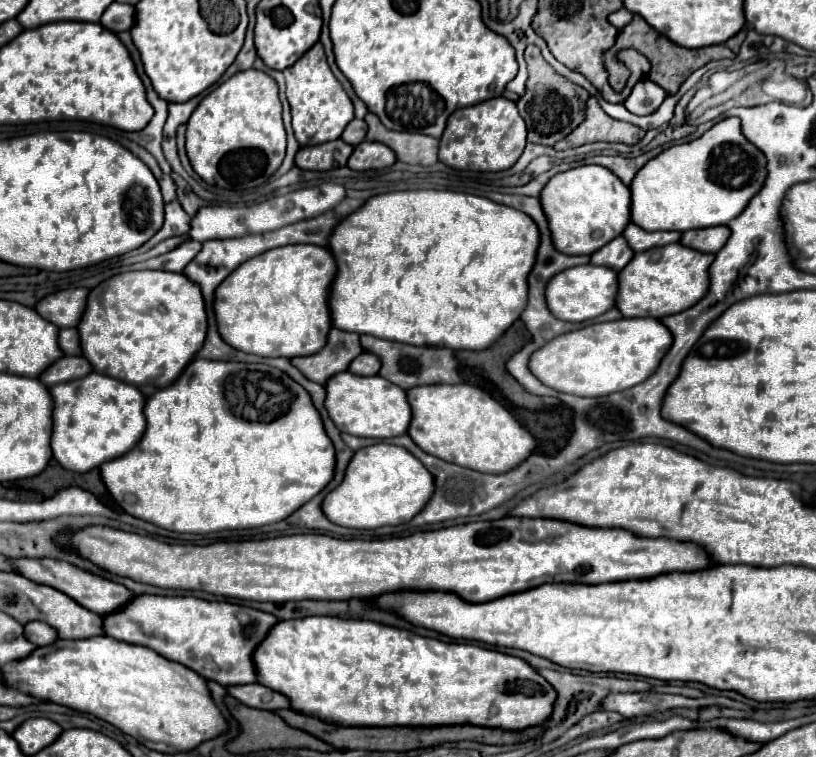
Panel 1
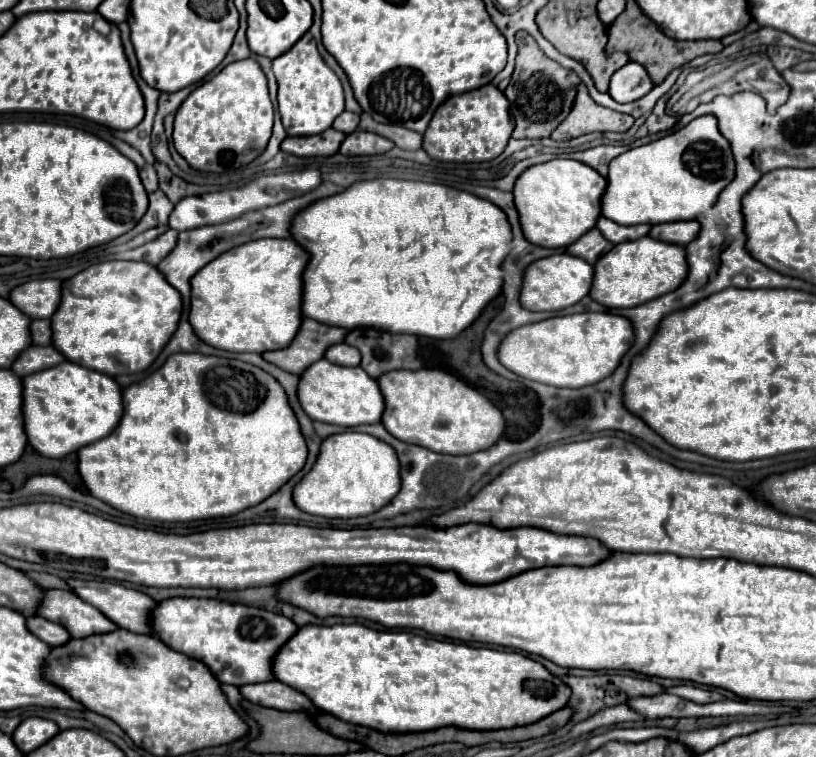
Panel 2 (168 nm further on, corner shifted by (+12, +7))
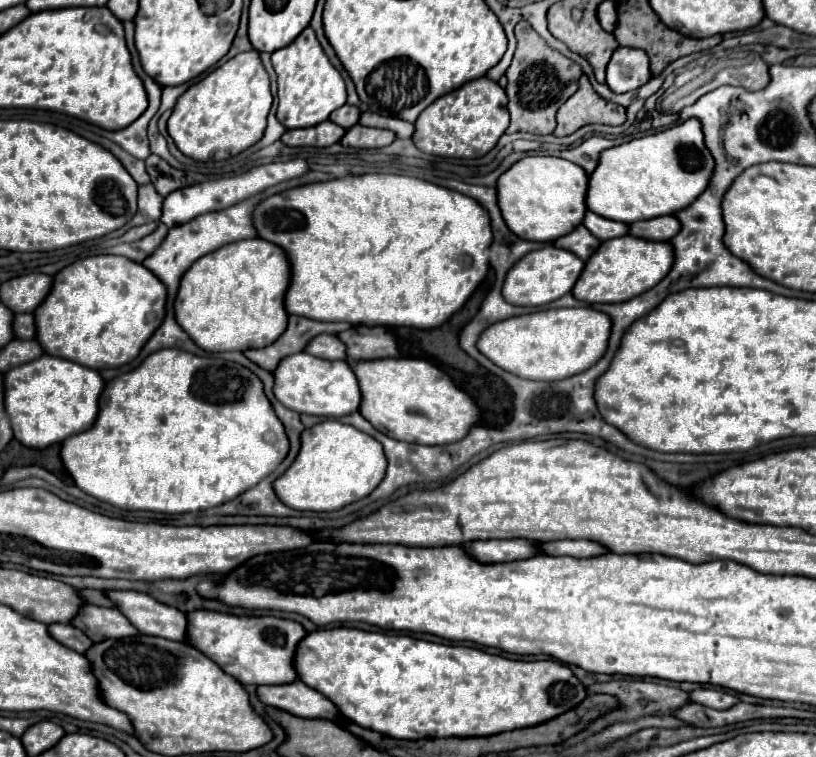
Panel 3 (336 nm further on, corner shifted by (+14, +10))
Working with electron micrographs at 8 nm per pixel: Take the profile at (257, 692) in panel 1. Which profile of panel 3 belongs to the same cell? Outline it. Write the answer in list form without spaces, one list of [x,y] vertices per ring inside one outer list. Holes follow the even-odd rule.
[[[301,680],[281,686],[259,686],[257,694],[265,704],[285,710],[299,718],[325,718],[325,720],[339,718],[337,706],[321,692],[303,684]]]

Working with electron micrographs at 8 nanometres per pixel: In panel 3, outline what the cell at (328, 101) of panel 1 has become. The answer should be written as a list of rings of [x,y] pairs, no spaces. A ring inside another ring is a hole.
[[[307,26],[289,46],[275,50],[271,54],[271,62],[279,78],[277,120],[285,128],[299,128],[287,124],[315,126],[319,122],[325,122],[333,110],[345,104],[345,82],[341,74],[327,60],[311,26]]]

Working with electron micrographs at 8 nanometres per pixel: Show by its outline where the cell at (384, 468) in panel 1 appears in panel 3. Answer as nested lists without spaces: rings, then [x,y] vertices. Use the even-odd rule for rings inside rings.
[[[325,420],[301,434],[301,448],[293,464],[273,482],[277,498],[295,510],[331,512],[365,498],[385,476],[381,444],[339,420]]]

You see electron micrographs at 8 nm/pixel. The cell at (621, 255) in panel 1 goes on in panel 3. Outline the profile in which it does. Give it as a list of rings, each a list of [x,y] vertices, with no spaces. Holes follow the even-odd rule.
[[[577,226],[571,234],[567,234],[565,238],[557,238],[553,244],[555,244],[557,248],[571,250],[577,258],[585,260],[585,258],[589,258],[589,256],[597,250],[597,246],[599,246],[601,242],[599,242],[585,226]]]

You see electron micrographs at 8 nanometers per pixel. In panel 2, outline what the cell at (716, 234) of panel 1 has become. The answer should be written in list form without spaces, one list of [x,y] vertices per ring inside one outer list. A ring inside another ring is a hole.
[[[675,221],[675,223],[661,223],[651,227],[651,237],[665,241],[665,243],[675,243],[675,245],[689,245],[697,235],[699,235],[701,225],[697,221]]]

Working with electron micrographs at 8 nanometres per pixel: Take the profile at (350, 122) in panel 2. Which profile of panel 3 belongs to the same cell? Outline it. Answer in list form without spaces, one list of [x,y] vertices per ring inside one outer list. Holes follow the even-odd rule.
[[[345,104],[345,106],[337,108],[337,110],[331,114],[331,118],[329,118],[329,120],[331,120],[331,122],[335,122],[335,124],[339,124],[341,128],[349,130],[351,126],[355,126],[355,124],[357,124],[359,116],[361,116],[361,112],[359,112],[359,108],[357,108],[357,106],[349,106],[349,104]]]

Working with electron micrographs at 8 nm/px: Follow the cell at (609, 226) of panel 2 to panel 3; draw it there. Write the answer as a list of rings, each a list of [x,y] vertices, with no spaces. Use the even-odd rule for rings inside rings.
[[[587,212],[581,224],[585,224],[585,228],[587,228],[595,238],[599,238],[601,242],[603,242],[603,240],[611,240],[611,238],[619,238],[619,236],[625,236],[625,234],[627,234],[627,224],[601,218],[601,216],[593,214],[593,212]]]

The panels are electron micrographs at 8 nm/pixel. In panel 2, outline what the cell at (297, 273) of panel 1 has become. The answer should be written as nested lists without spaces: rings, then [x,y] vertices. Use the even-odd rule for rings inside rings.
[[[257,239],[235,249],[229,249],[209,265],[205,265],[191,279],[191,313],[189,321],[199,339],[205,343],[225,349],[225,351],[251,351],[265,353],[267,349],[283,349],[283,345],[291,343],[295,337],[295,329],[299,329],[299,321],[303,321],[301,313],[301,291],[303,291],[303,271],[307,267],[309,253],[301,249],[301,245],[293,239]]]

